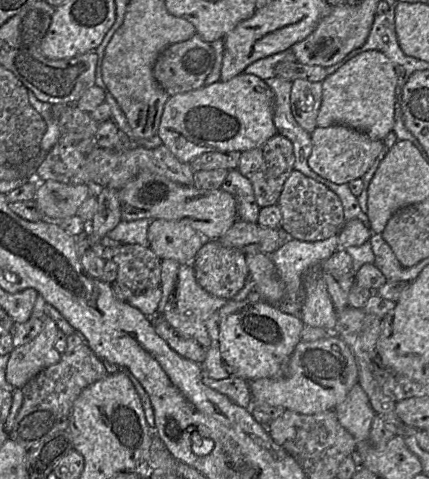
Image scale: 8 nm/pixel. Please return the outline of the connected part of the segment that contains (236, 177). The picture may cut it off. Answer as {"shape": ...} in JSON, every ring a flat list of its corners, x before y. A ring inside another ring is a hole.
{"shape":[[237,169,229,170,221,189,234,198,239,220,257,223,261,207,257,204,252,184,246,177]]}

